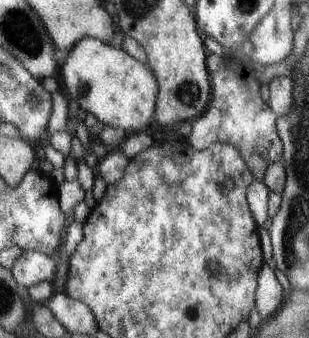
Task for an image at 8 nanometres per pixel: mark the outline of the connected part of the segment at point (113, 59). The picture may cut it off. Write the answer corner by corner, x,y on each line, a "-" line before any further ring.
87,38
65,56
62,69
68,96
87,113
92,113
105,127
118,128
132,134
144,129
153,118
158,82
148,66
122,48

